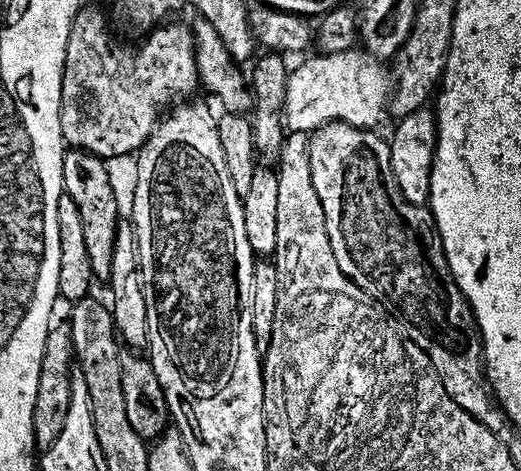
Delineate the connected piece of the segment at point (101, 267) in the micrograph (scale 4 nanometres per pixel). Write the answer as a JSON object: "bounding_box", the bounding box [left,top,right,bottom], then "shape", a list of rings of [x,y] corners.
{"bounding_box":[62,149,118,281],"shape":[[[70,149],[62,156],[62,185],[64,193],[76,201],[80,209],[80,222],[84,225],[84,245],[88,248],[88,257],[92,265],[95,280],[106,281],[112,269],[112,253],[116,245],[118,199],[114,196],[114,183],[106,172],[107,164],[90,151]]]}

